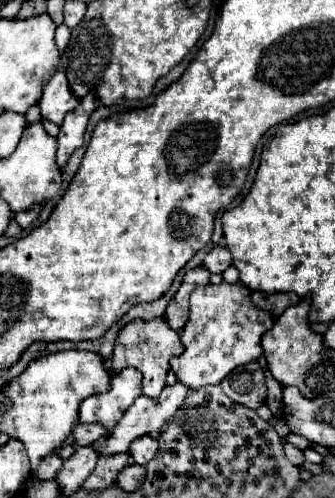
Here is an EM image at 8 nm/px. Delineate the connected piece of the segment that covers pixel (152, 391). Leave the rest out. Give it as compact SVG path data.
M150 319L150 321L132 321L118 333L118 341L114 345L114 357L112 357L112 371L118 373L124 367L136 367L144 375L144 395L146 397L158 397L166 385L166 375L170 371L170 359L174 355L180 355L184 351L180 333L172 329L166 319Z

